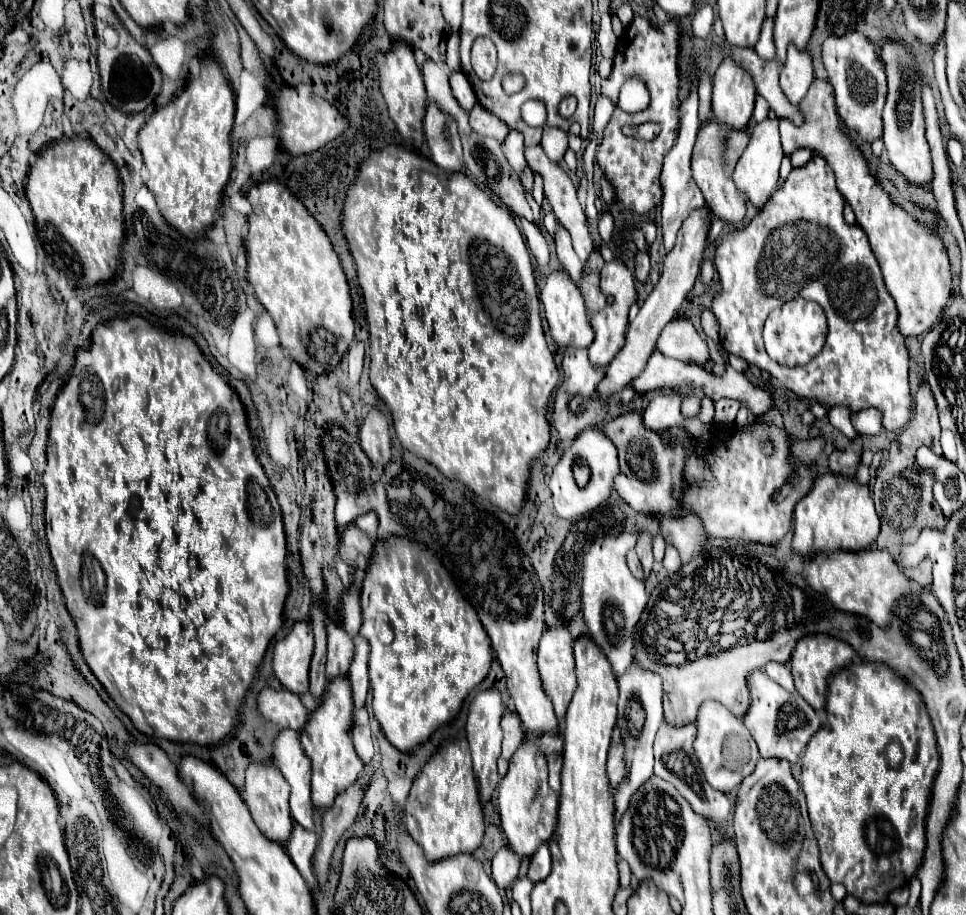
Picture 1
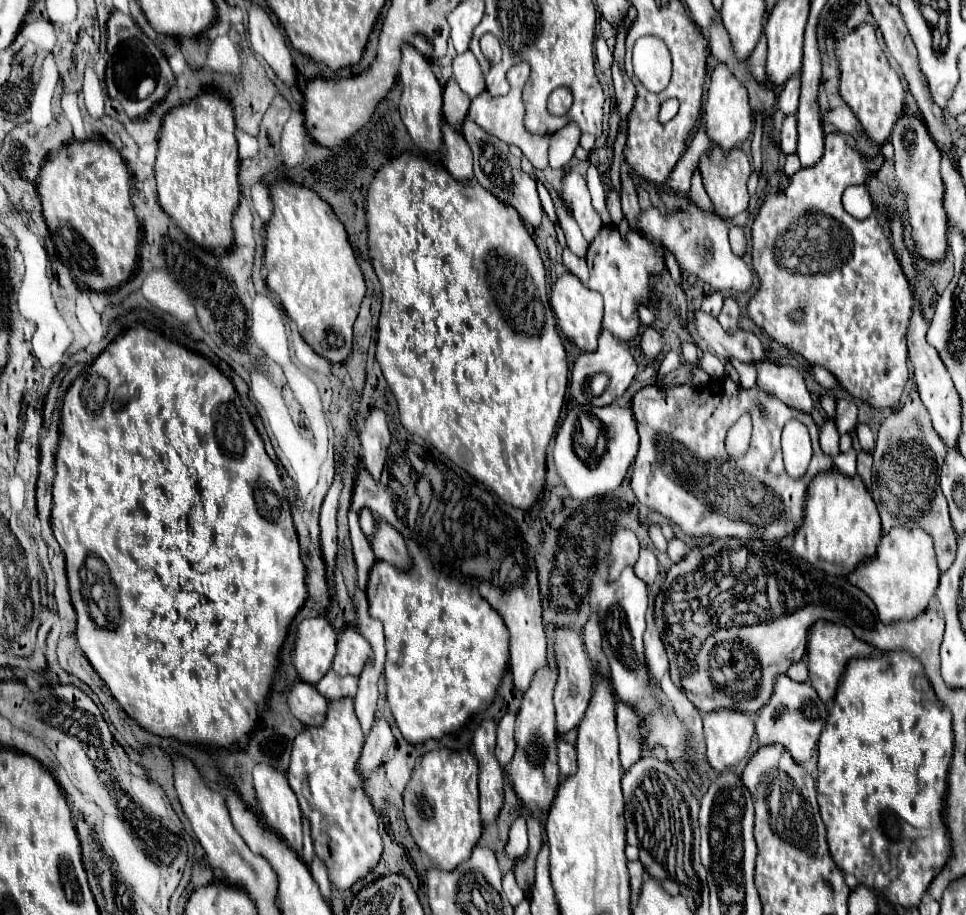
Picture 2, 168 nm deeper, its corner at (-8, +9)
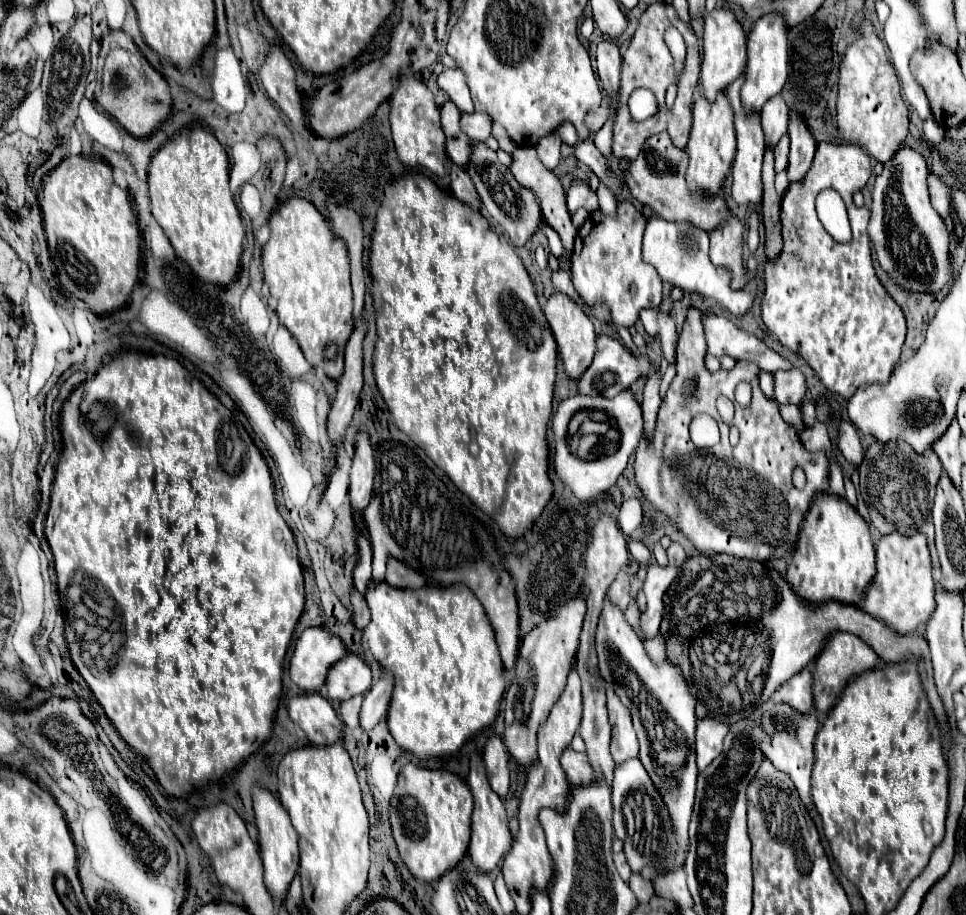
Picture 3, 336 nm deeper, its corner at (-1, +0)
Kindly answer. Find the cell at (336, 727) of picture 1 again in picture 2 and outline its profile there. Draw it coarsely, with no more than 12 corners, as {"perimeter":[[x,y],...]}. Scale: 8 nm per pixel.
{"perimeter":[[353,700],[295,738],[289,786],[329,880],[379,864]]}

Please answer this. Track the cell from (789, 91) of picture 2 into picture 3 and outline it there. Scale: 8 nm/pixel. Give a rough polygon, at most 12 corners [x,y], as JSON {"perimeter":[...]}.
{"perimeter":[[782,95],[760,111],[766,145],[774,147],[788,131],[788,109]]}

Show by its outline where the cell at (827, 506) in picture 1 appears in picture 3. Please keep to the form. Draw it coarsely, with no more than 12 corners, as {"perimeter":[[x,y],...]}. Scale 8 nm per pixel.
{"perimeter":[[818,493],[786,579],[858,605],[876,575],[868,523]]}

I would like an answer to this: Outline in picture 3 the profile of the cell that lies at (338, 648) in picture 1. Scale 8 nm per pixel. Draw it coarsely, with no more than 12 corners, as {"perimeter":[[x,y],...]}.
{"perimeter":[[348,653],[330,667],[326,695],[346,701],[370,689],[368,663]]}

